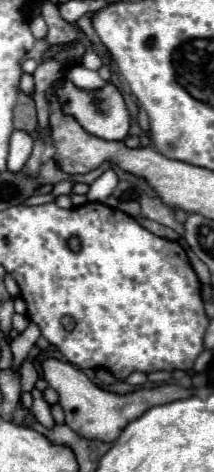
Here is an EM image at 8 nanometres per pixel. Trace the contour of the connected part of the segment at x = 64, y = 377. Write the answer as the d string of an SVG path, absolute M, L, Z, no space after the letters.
M56 358L42 360L42 372L44 372L44 380L48 382L48 386L54 388L60 396L58 402L64 408L66 424L82 438L100 440L100 442L114 442L120 436L120 432L124 430L124 426L128 422L136 420L148 408L158 406L158 404L168 404L174 400L182 400L182 398L190 398L194 394L192 388L182 388L178 384L144 388L144 390L136 390L130 394L114 394L114 392L98 388L80 368L68 364L68 362L56 360Z

